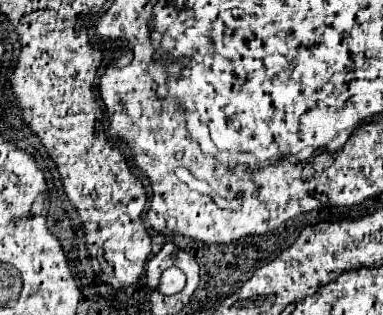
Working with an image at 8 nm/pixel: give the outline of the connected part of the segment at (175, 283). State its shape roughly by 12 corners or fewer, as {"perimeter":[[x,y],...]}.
{"perimeter":[[175,266],[160,278],[162,294],[180,292],[186,284],[184,272]]}

